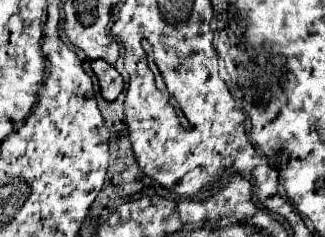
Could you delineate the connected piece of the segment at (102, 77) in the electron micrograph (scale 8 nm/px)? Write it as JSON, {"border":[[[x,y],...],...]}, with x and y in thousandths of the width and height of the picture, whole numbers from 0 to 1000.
{"border":[[[292,253],[286,262],[286,304],[305,329],[311,405],[329,430],[348,430],[378,388],[378,329],[372,329],[372,312],[342,270],[329,270],[323,253]]]}

